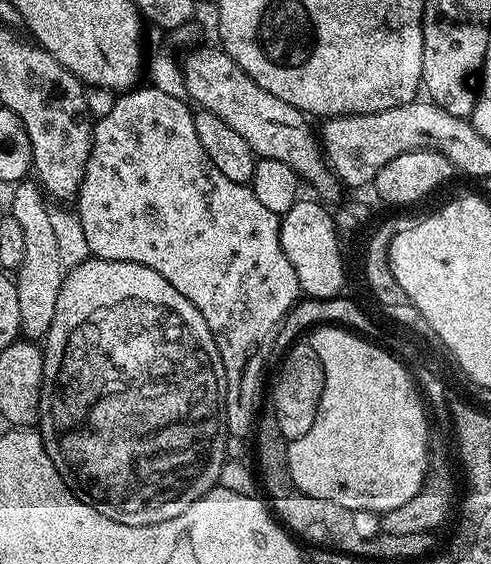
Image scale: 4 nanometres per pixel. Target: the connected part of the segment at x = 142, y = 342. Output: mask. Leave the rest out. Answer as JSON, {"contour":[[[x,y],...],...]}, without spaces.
{"contour":[[[89,256],[80,265],[71,266],[65,272],[64,282],[58,291],[58,304],[54,306],[54,319],[50,323],[48,336],[42,342],[44,351],[44,382],[40,396],[40,419],[38,432],[44,440],[46,455],[58,467],[58,475],[66,483],[66,487],[75,497],[82,499],[90,507],[94,507],[106,519],[114,519],[127,525],[153,525],[166,523],[166,519],[174,519],[174,515],[182,515],[190,503],[202,499],[211,489],[217,488],[220,469],[226,460],[220,440],[225,440],[224,412],[226,411],[226,371],[222,367],[222,359],[218,355],[216,341],[212,337],[210,327],[206,327],[206,319],[186,299],[186,295],[178,295],[158,271],[146,267],[142,263],[129,261],[107,261],[101,257]]]}

